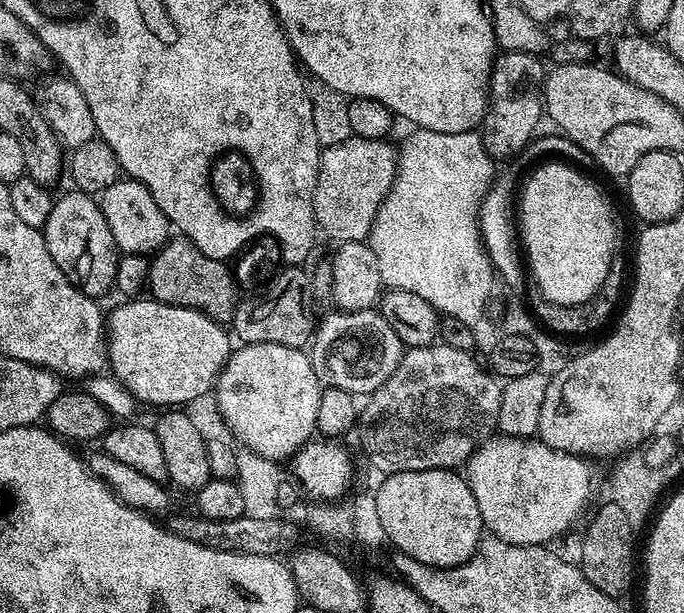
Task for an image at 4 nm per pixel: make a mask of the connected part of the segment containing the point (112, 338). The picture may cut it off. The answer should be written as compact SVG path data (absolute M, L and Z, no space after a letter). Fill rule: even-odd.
M151 298L142 299L125 299L122 302L125 304L118 305L106 320L106 356L116 379L139 401L146 400L150 404L185 406L199 395L209 395L230 355L229 333L198 310L170 306Z

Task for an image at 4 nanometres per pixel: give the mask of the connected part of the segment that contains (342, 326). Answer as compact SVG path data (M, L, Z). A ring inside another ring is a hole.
M332 310L325 320L323 317L319 321L310 344L310 357L321 385L346 390L353 394L361 394L360 392L371 394L374 390L378 390L378 386L382 386L382 382L386 382L386 378L390 378L390 374L394 374L394 370L400 365L401 355L402 345L398 334L394 334L386 318L376 310L366 312Z

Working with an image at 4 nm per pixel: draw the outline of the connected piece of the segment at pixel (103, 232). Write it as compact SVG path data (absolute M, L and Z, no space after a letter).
M71 191L52 205L50 218L42 229L46 246L50 250L50 258L58 262L62 274L66 274L74 287L81 288L87 296L100 298L107 288L115 285L116 265L122 256L99 203L87 192Z

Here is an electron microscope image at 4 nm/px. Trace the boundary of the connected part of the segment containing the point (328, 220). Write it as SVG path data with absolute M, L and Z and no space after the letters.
M361 136L347 138L341 144L332 144L320 153L320 169L318 182L314 190L314 214L319 231L333 236L336 242L349 240L367 241L372 234L372 219L378 214L382 202L396 181L396 165L398 163L397 149L388 145L387 139L367 140Z

